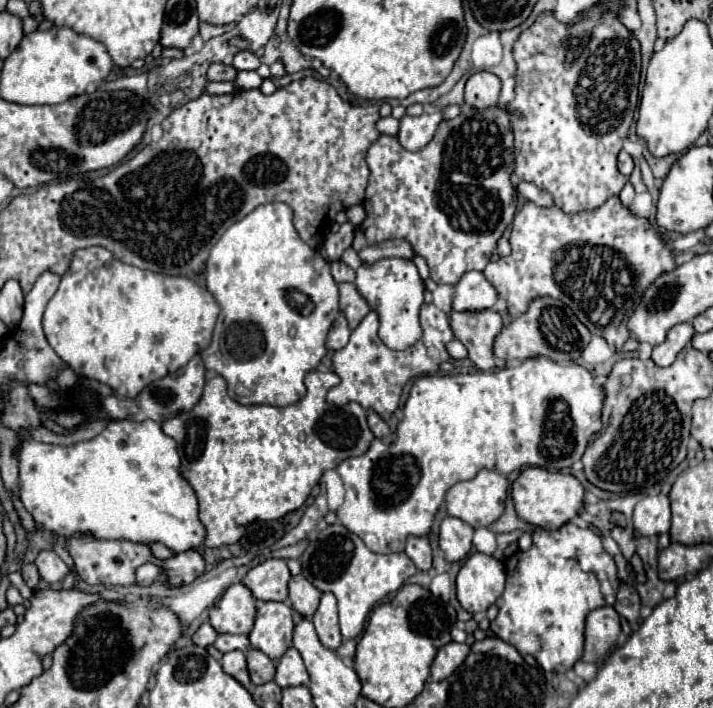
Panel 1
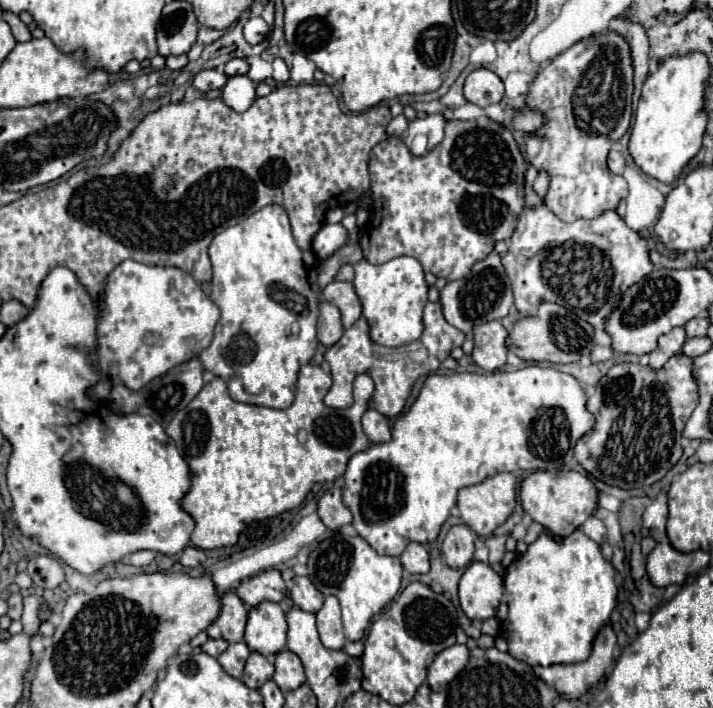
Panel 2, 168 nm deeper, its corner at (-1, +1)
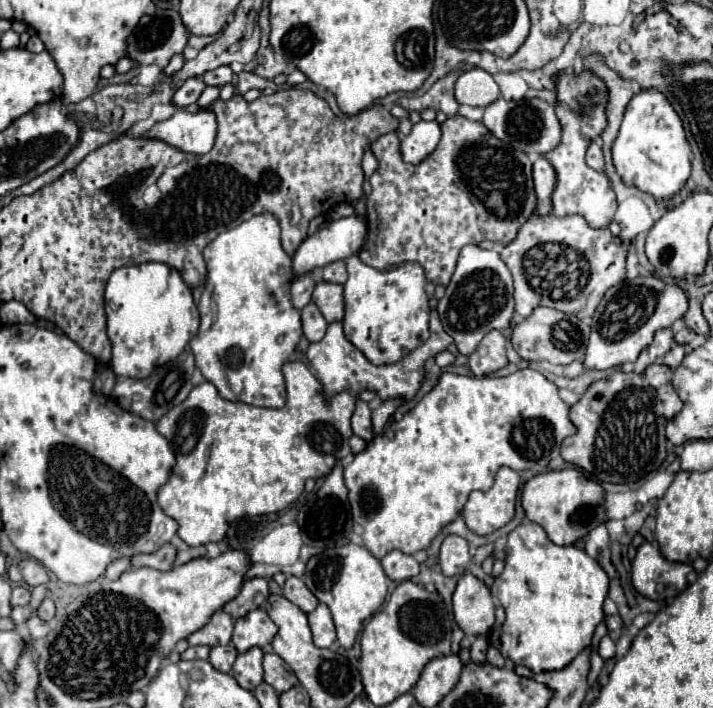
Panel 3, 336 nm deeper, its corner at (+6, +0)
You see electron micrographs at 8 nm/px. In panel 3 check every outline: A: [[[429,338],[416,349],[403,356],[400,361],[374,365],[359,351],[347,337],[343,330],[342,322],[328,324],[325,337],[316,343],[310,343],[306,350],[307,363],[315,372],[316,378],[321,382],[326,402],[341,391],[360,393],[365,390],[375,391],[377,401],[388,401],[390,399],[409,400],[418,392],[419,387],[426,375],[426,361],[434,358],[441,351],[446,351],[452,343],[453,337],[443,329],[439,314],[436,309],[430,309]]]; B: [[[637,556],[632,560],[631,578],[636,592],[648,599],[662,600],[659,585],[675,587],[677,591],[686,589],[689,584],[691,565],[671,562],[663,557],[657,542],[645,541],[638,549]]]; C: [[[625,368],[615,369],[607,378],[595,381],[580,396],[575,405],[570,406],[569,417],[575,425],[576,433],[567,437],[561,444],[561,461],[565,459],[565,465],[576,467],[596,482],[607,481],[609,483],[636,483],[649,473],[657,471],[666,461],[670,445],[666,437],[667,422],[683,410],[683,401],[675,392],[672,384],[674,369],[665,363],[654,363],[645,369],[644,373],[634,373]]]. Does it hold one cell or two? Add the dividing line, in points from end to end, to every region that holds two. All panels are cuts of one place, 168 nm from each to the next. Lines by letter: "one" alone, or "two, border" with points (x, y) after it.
A: one
B: one
C: one

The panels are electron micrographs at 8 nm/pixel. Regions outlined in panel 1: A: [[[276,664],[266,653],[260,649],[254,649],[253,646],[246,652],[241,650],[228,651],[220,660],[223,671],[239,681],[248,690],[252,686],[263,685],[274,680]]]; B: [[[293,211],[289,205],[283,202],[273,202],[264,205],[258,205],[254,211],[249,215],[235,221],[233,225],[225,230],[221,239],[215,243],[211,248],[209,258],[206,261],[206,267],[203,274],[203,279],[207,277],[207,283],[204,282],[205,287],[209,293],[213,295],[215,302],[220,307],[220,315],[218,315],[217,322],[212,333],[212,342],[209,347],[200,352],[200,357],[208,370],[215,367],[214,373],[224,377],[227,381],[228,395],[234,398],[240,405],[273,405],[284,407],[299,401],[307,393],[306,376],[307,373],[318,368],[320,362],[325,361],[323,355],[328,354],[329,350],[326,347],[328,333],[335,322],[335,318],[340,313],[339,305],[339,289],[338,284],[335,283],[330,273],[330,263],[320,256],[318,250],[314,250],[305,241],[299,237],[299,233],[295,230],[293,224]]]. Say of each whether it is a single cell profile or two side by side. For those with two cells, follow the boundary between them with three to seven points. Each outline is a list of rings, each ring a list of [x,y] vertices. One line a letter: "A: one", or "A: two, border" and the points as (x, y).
A: two, border (245, 652), (246, 667), (252, 685)
B: one

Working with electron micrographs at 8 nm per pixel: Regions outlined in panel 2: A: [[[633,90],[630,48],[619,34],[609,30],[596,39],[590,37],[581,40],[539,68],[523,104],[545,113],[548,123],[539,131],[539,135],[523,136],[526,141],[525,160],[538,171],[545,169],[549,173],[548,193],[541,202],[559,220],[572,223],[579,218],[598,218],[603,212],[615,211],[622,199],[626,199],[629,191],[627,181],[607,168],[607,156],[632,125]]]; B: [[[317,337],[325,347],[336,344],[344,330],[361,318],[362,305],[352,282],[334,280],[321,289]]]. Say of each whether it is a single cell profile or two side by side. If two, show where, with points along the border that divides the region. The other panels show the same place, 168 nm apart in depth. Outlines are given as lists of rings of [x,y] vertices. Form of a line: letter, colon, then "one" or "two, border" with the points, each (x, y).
A: one
B: two, border (322, 298), (337, 309), (340, 321), (345, 328)

